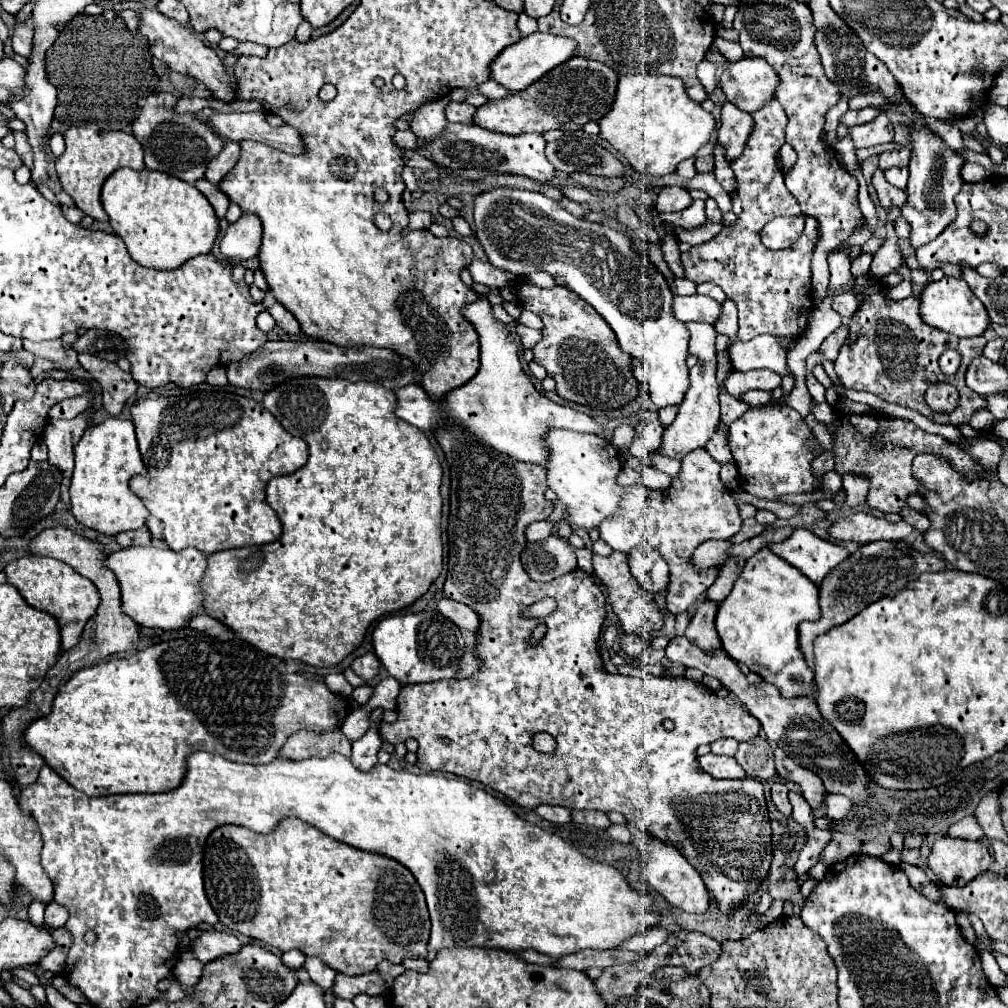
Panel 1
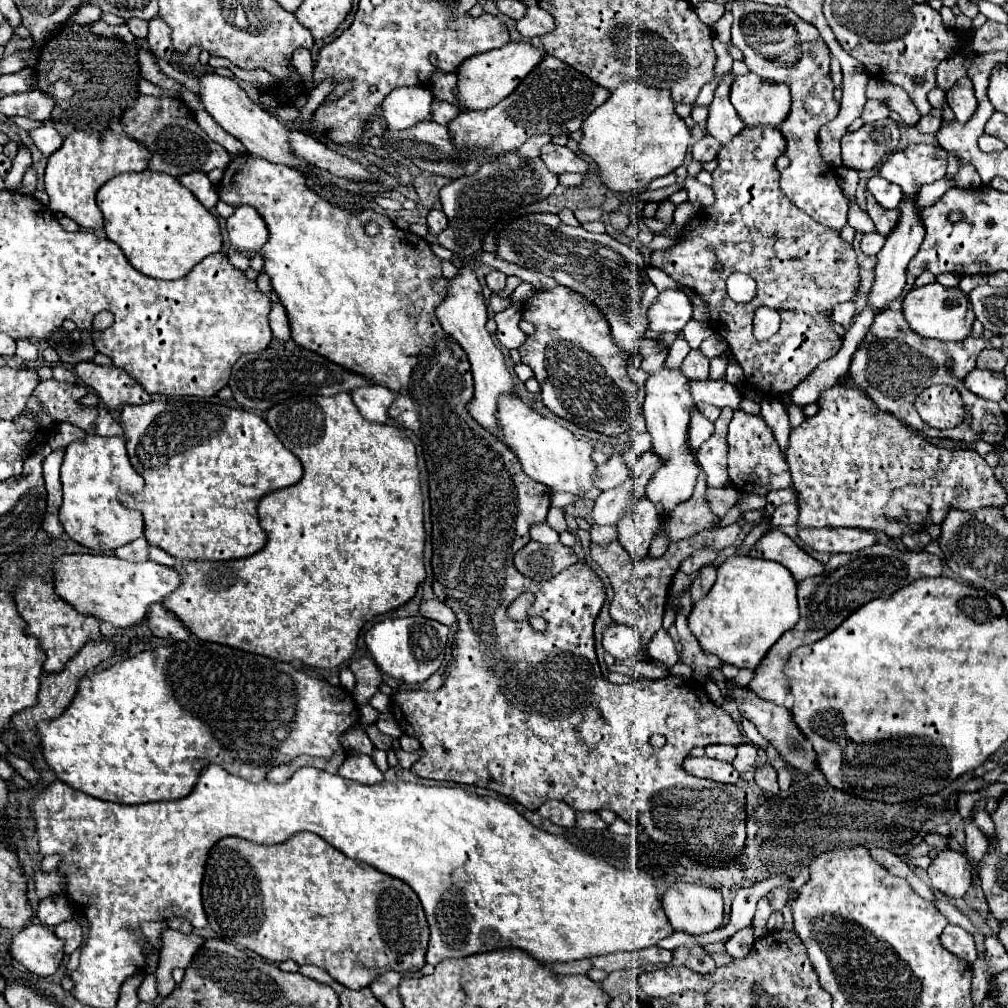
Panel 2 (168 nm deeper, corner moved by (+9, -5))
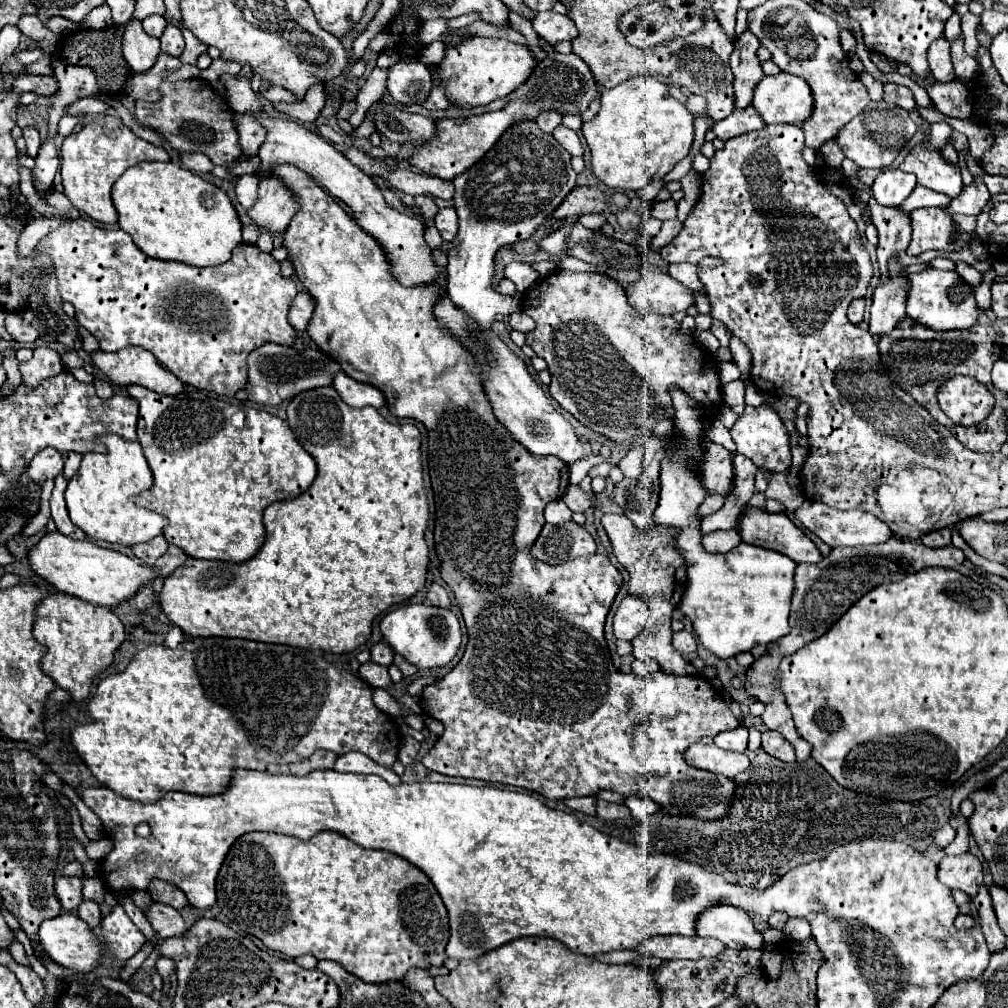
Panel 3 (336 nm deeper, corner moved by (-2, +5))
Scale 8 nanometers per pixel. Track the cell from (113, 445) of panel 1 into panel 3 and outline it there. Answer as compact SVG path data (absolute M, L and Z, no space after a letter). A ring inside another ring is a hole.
M109 434L101 438L101 442L107 446L107 454L85 454L77 474L69 480L69 486L65 490L71 522L95 540L121 546L149 542L161 534L161 530L167 526L167 518L133 504L133 496L153 486L153 474L143 456L141 444L123 440L117 434Z

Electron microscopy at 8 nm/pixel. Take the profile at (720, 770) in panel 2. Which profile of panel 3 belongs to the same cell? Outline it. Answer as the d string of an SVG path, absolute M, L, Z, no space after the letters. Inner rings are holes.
M701 742L687 748L685 760L693 768L707 770L707 772L713 772L713 774L721 774L721 776L727 776L727 778L733 778L733 776L737 776L737 774L741 774L749 768L747 754L721 750L715 744L705 746Z

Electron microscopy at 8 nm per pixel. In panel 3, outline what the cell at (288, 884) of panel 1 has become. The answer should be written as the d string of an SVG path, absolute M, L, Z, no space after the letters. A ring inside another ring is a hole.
M249 832L245 836L241 836L233 844L233 848L229 850L229 854L227 854L227 858L225 858L225 862L219 870L219 876L217 876L217 906L221 908L221 912L233 924L237 924L243 932L259 938L269 950L281 952L289 958L297 958L297 956L303 956L303 954L313 954L317 960L335 960L349 974L361 978L363 982L403 980L405 974L411 968L429 970L431 966L443 966L443 962L447 960L445 946L449 942L449 918L447 918L445 904L443 904L439 892L435 890L433 882L427 878L427 874L423 870L419 870L417 866L413 866L411 862L407 862L407 860L403 860L403 858L391 854L391 852L365 850L365 848L357 846L355 842L351 842L349 838L345 838L343 834L337 834L337 832L319 832L307 842L303 842L299 838L293 838L293 836L281 836L281 834L275 834L275 832Z

